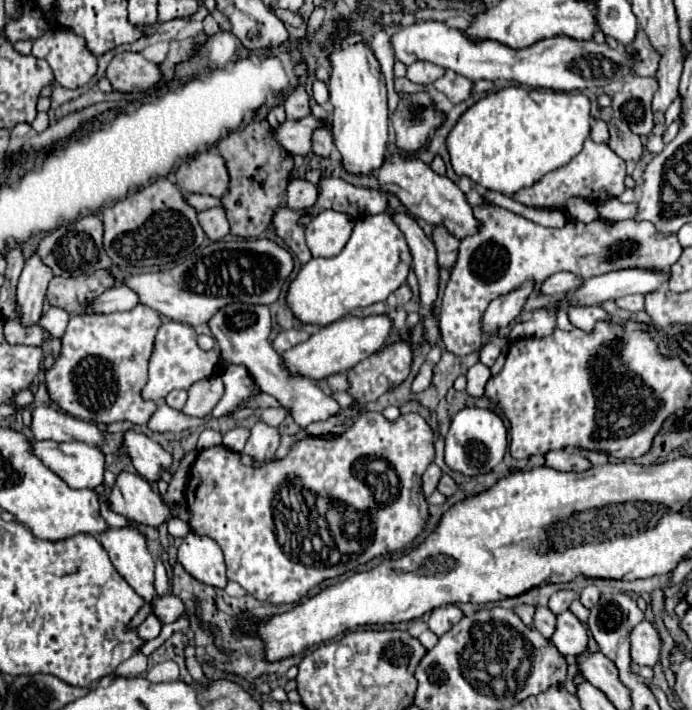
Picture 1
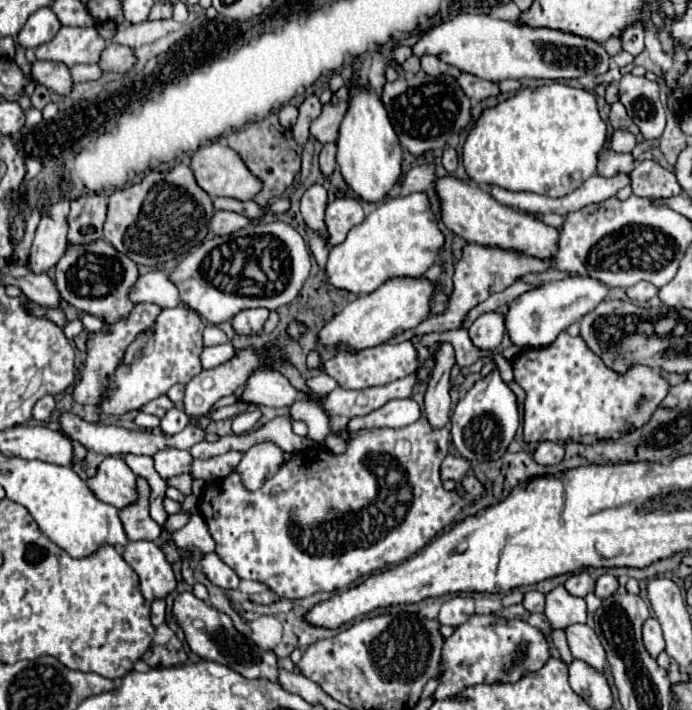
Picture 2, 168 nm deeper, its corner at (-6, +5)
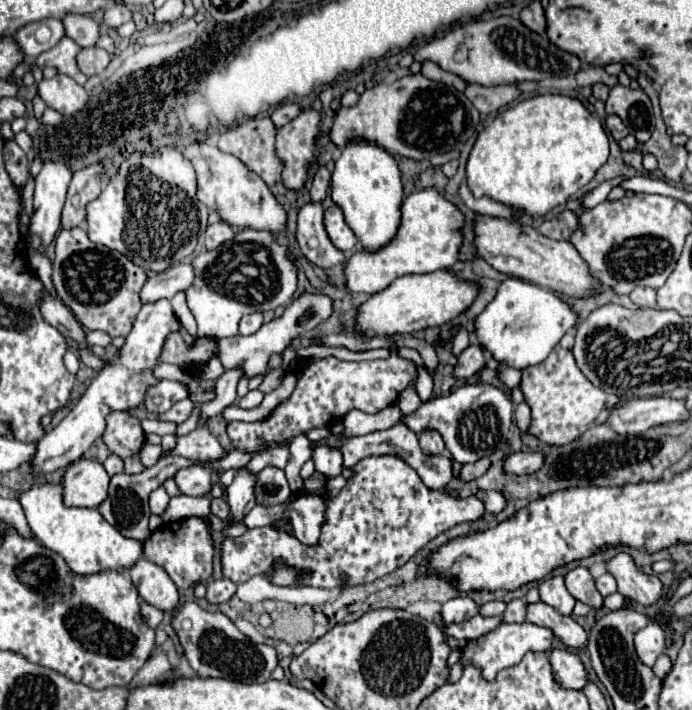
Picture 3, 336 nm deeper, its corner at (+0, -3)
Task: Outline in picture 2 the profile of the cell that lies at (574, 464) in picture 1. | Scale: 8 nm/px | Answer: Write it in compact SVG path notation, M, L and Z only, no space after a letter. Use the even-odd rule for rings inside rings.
M552 441L540 443L534 453L534 461L540 465L558 465L562 463L562 459L564 459L564 445Z

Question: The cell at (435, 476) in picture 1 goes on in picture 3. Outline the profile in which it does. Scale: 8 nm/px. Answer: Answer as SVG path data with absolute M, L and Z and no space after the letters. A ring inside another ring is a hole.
M482 457L480 461L476 461L476 463L470 463L470 465L464 465L462 467L462 471L460 471L460 477L464 479L464 481L472 481L472 479L478 479L480 475L484 475L486 473L486 469L490 467L490 459L488 457Z

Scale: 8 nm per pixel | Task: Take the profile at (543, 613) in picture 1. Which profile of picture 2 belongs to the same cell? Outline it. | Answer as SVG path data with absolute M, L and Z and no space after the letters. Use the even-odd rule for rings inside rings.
M528 591L524 595L524 607L530 613L544 613L544 605L546 605L546 597L538 591Z

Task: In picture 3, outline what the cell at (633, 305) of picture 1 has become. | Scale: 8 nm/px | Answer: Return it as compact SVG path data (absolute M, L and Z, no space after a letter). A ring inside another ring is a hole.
M636 287L630 293L630 299L638 307L656 307L656 291L650 287Z

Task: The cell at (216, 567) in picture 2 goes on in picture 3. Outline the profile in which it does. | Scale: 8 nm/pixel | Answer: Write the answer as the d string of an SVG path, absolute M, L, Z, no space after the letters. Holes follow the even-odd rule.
M218 579L218 581L212 581L208 583L208 593L206 593L206 599L208 603L224 603L228 601L236 591L236 585L230 581L230 579Z

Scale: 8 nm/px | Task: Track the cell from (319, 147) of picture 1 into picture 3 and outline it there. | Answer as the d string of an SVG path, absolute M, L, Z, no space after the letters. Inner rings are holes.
M320 167L318 173L314 175L314 181L310 187L312 203L322 203L328 195L328 187L330 187L330 171L326 167Z

